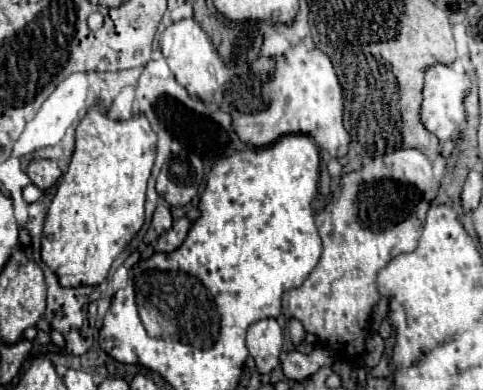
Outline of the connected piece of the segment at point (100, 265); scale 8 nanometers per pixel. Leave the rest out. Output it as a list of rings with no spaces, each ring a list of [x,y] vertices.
[[[100,101],[88,109],[86,117],[76,127],[76,149],[70,159],[70,167],[62,177],[64,181],[58,185],[58,191],[50,203],[42,233],[42,259],[58,275],[64,287],[102,283],[114,259],[144,225],[146,183],[156,157],[156,141],[158,137],[144,113],[132,115],[126,121],[110,119],[100,107]]]

